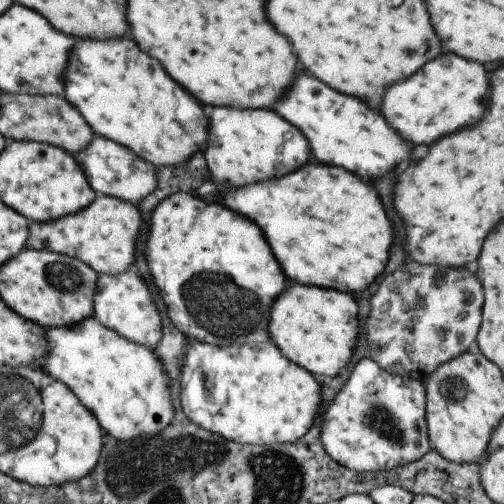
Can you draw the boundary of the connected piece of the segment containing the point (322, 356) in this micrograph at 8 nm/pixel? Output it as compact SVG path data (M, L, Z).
M294 284L272 306L270 336L282 354L319 378L334 378L346 368L358 342L358 306L352 294Z

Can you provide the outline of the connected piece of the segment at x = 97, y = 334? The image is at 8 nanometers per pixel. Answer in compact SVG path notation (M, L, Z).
M94 316L70 327L45 328L45 331L49 353L42 370L73 390L81 403L98 419L105 434L118 440L130 440L138 436L154 436L170 426L175 408L172 406L169 378L150 347L126 340Z

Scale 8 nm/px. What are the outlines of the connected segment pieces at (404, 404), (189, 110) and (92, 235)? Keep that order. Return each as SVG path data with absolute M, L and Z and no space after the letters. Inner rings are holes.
M363 359L350 373L348 380L337 393L333 404L324 412L321 441L324 450L346 468L363 473L367 471L390 471L413 463L431 450L425 416L425 383L412 377L388 374L376 361Z
M78 40L70 54L70 64L64 78L68 102L80 110L80 114L96 134L128 146L132 152L136 152L146 162L152 162L154 166L182 166L206 144L208 116L204 112L200 114L200 102L180 84L176 84L174 80L170 82L170 76L166 74L162 64L156 58L140 52L134 40Z
M98 194L88 208L76 214L45 223L30 224L28 249L48 249L76 257L91 266L100 276L125 273L136 262L136 242L140 236L142 215L135 203Z

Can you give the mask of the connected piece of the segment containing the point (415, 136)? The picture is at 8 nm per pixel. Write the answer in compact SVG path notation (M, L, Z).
M440 54L430 60L410 80L394 84L386 90L382 100L382 114L386 122L412 144L432 144L464 126L482 120L490 100L488 72L480 62L464 60L456 54Z

